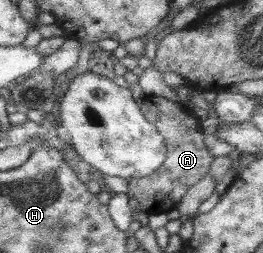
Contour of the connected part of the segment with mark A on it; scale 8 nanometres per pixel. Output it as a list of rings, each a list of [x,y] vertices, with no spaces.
[[[145,94],[140,103],[140,112],[157,133],[164,139],[166,157],[162,165],[146,177],[126,179],[127,196],[136,198],[145,213],[168,212],[173,209],[185,191],[208,173],[214,155],[203,145],[203,134],[207,130],[204,122],[198,121],[190,109],[168,99]]]

